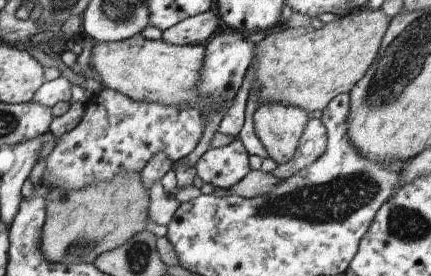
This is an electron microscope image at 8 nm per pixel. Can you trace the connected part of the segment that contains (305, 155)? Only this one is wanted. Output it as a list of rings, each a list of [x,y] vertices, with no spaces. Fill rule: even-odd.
[[[321,118],[309,119],[293,159],[289,159],[287,163],[278,164],[277,168],[272,170],[270,174],[277,179],[287,179],[291,175],[295,175],[297,171],[303,171],[305,167],[313,165],[325,153],[327,139],[327,130],[325,125],[321,123]]]

